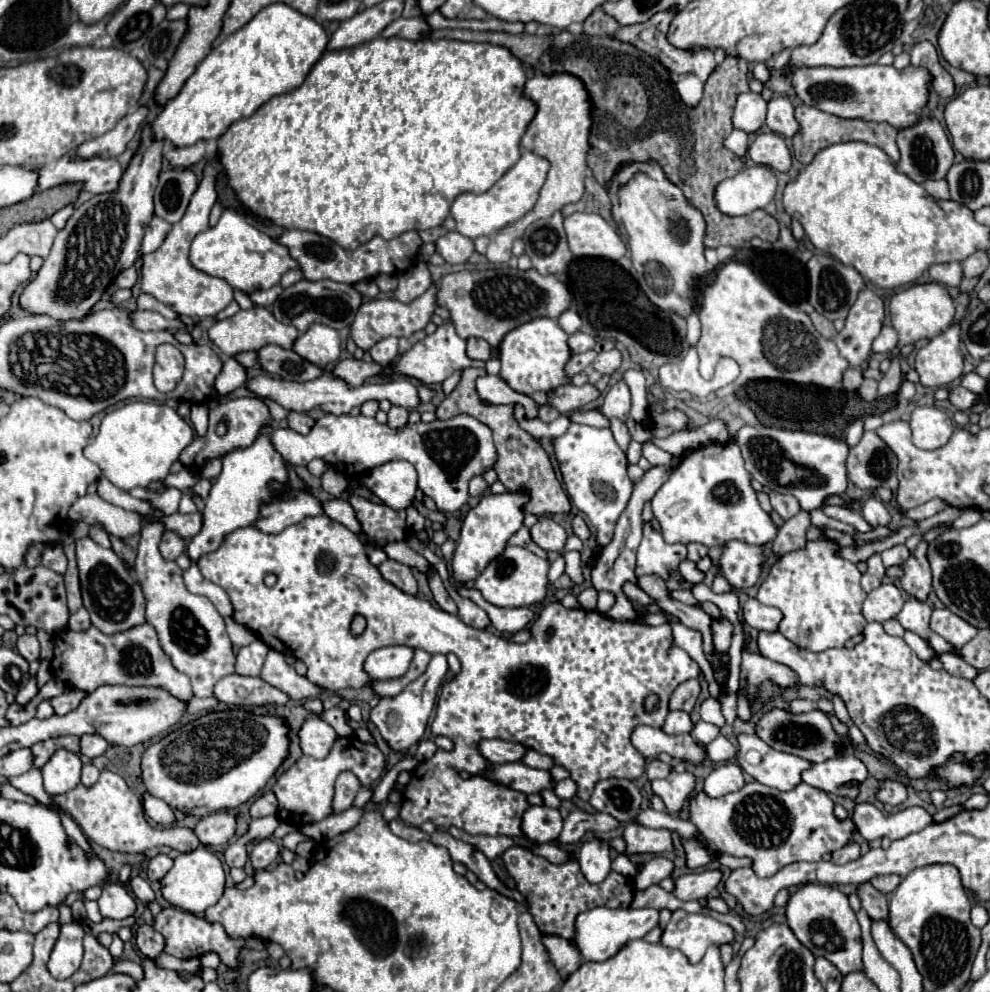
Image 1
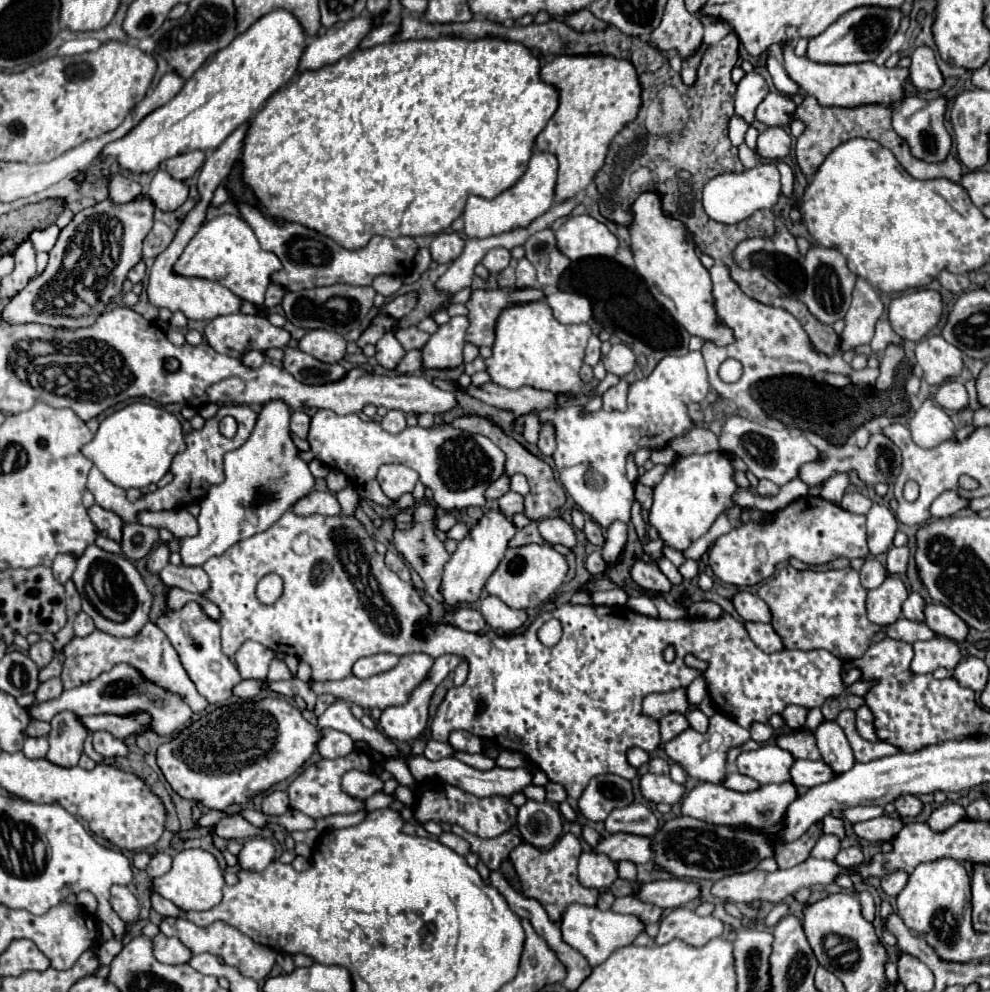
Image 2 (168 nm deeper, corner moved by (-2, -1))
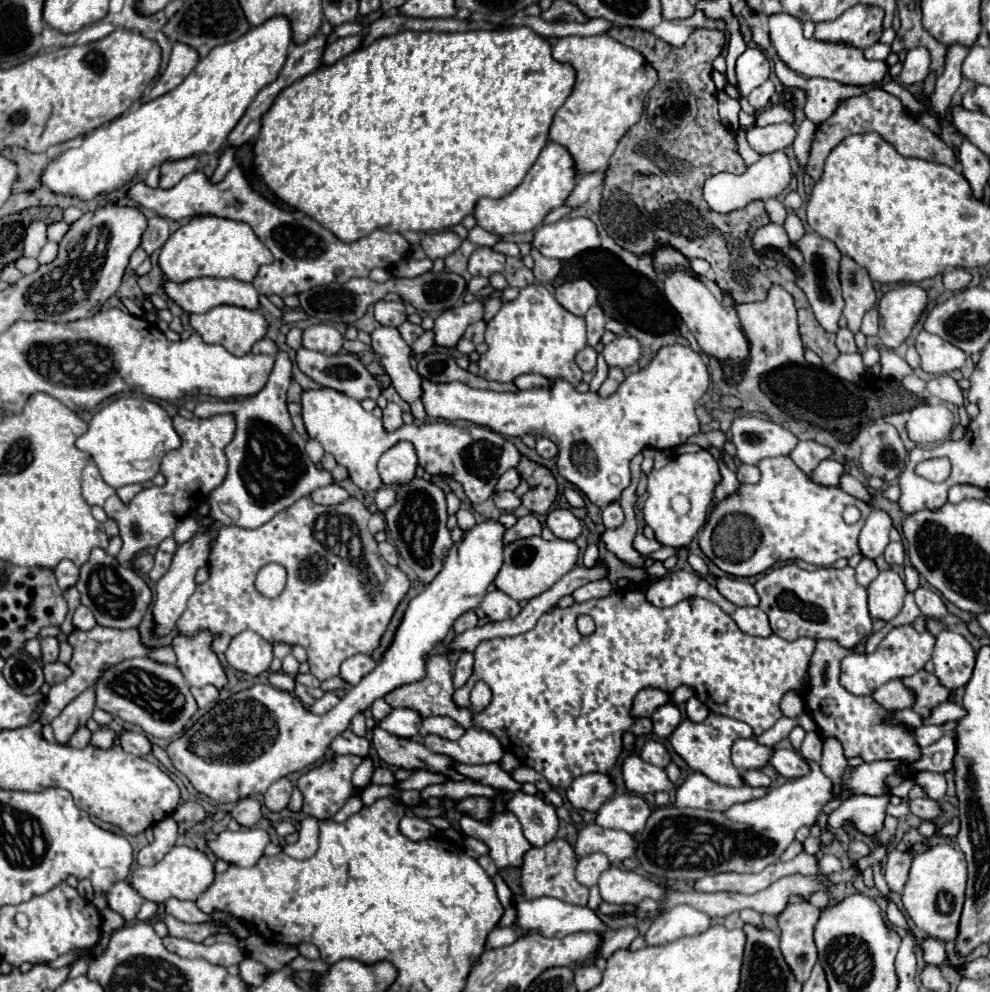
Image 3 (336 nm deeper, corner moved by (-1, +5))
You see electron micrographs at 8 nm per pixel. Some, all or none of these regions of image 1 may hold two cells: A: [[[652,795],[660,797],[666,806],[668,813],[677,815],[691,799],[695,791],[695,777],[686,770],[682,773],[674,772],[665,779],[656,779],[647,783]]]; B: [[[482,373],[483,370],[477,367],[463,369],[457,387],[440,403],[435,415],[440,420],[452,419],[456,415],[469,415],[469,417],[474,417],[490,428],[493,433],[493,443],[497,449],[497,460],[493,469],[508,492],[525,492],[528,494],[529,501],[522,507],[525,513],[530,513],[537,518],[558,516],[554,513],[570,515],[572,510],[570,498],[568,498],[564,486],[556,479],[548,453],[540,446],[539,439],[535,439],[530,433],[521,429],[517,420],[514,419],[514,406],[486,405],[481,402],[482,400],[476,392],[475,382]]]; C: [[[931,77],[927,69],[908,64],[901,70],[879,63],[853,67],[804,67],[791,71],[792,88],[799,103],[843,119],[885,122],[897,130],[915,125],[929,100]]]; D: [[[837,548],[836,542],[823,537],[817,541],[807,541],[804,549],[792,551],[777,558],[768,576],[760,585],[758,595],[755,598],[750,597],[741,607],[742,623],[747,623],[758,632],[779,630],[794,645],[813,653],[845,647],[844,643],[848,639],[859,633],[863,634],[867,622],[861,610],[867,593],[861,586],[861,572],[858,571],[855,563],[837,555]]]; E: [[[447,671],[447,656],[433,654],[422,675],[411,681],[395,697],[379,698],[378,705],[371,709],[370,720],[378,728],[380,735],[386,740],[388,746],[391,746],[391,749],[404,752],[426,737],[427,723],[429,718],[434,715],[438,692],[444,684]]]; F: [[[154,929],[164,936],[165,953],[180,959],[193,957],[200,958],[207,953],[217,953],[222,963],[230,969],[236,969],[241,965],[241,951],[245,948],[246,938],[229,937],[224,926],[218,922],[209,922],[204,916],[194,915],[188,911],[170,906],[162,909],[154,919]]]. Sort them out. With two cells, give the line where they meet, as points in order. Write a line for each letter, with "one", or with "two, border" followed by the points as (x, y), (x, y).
A: one
B: one
C: one
D: two, border (755, 599), (762, 604), (775, 606), (781, 612), (782, 616), (777, 625), (778, 629)
E: one
F: one

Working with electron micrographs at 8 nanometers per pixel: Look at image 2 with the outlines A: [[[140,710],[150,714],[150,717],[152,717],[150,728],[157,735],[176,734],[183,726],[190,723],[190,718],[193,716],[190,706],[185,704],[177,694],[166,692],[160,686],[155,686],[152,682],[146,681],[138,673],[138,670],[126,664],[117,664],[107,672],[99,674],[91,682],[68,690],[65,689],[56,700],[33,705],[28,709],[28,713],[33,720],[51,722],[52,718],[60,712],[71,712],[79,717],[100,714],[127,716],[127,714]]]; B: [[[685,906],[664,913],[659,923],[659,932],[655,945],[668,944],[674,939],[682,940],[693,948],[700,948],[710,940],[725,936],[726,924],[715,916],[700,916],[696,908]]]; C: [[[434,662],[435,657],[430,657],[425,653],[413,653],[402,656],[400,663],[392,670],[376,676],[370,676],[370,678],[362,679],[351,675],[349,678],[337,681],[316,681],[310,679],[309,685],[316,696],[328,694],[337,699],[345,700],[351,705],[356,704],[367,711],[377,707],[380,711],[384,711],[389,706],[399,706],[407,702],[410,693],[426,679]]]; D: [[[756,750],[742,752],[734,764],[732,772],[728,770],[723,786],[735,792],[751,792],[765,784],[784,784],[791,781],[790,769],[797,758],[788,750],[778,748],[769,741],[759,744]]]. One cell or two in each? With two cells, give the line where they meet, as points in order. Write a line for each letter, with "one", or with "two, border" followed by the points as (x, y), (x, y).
A: one
B: one
C: one
D: two, border (734, 769), (752, 777), (760, 785)

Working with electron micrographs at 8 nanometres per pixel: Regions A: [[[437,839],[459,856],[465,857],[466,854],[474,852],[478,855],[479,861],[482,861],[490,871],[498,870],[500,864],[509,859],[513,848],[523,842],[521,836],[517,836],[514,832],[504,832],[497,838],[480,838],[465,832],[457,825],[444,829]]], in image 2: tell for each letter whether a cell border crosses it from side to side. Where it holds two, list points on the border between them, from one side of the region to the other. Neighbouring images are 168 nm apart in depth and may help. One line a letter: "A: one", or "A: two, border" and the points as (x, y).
A: two, border (449, 828), (467, 843), (471, 851)

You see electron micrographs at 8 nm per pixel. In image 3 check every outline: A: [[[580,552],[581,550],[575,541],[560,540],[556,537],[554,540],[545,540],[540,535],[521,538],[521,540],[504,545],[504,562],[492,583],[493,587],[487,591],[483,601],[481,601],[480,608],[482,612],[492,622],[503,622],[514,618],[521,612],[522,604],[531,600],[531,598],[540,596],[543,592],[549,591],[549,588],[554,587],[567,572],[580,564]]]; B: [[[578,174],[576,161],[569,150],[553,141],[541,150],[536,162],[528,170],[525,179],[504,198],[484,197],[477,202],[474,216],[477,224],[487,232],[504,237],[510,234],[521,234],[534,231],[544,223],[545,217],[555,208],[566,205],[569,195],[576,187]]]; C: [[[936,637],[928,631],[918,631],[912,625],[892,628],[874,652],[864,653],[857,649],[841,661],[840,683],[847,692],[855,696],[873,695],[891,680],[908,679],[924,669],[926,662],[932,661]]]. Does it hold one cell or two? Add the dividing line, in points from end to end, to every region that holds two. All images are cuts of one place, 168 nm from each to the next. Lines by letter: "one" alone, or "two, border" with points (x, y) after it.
A: two, border (492, 587), (504, 591), (521, 604)
B: one
C: one

